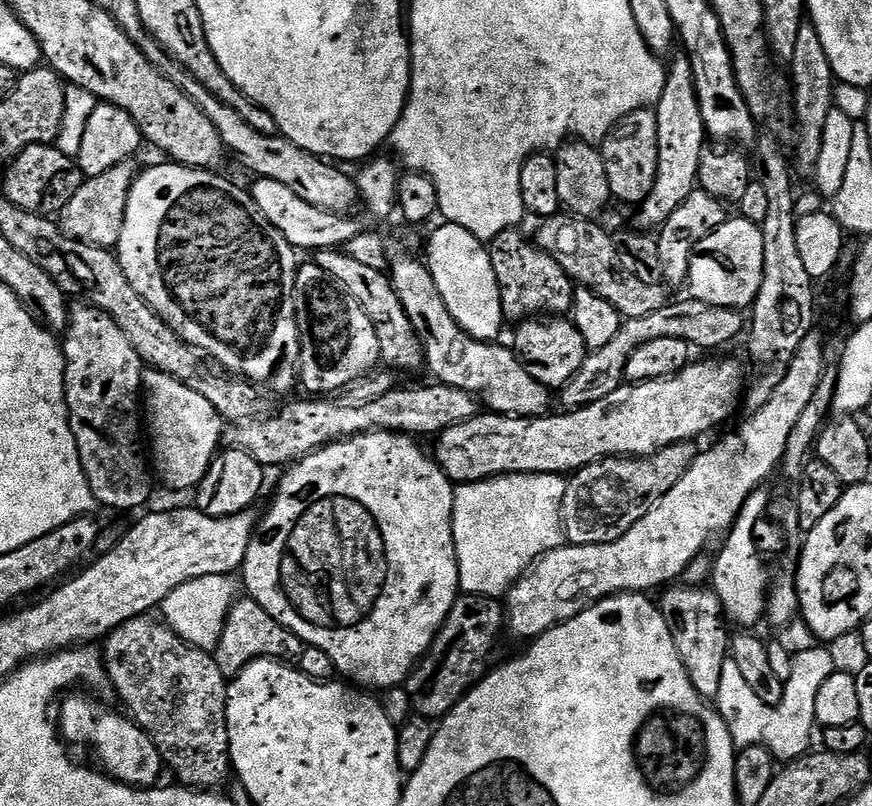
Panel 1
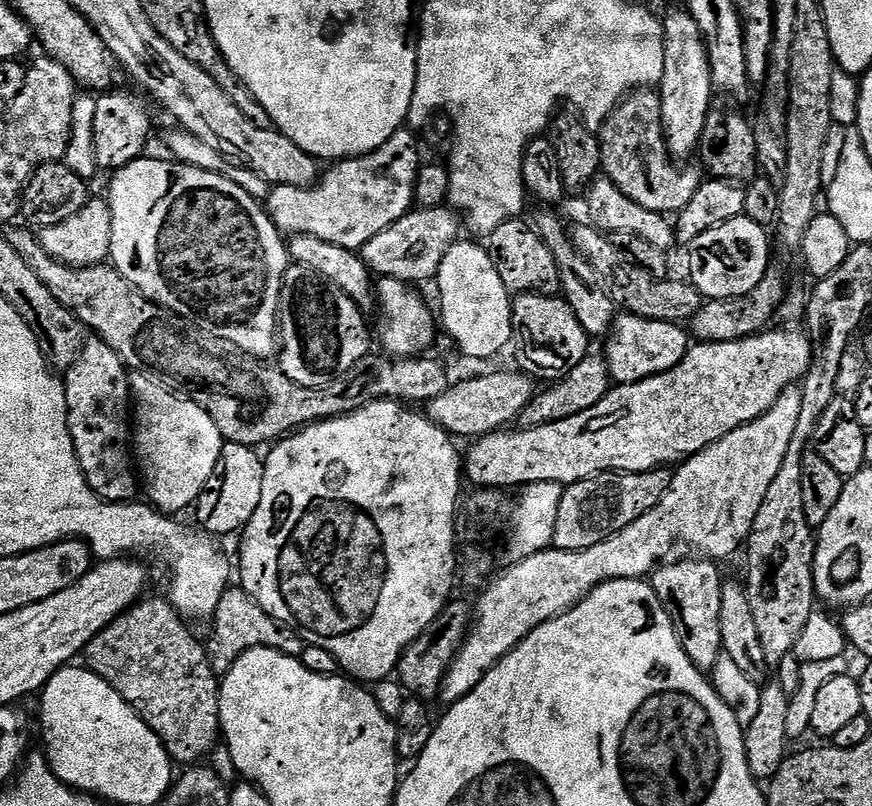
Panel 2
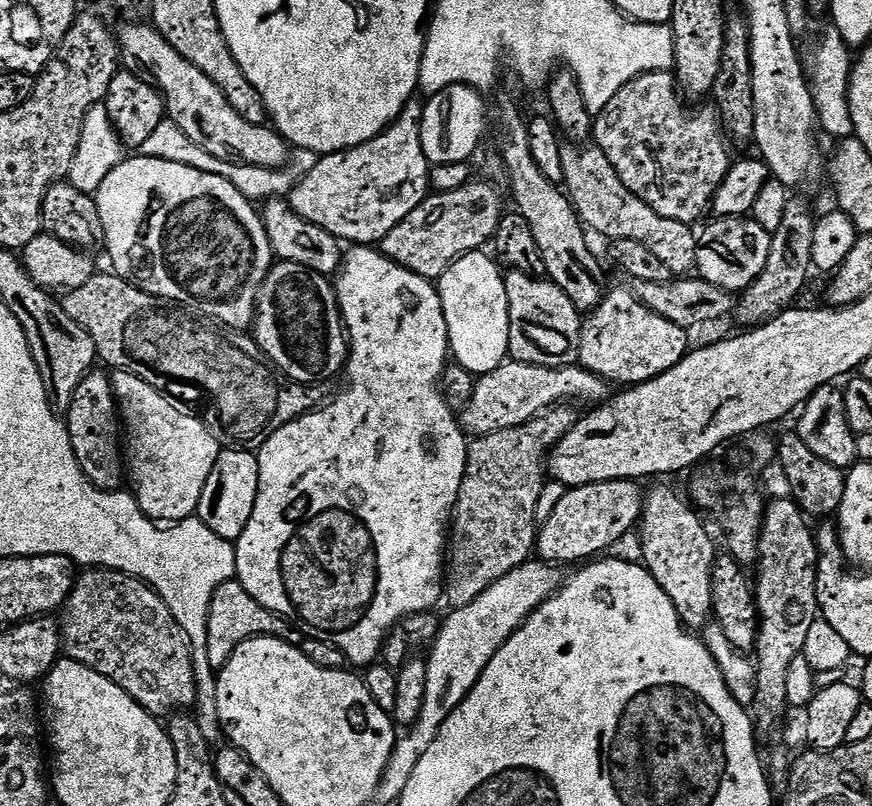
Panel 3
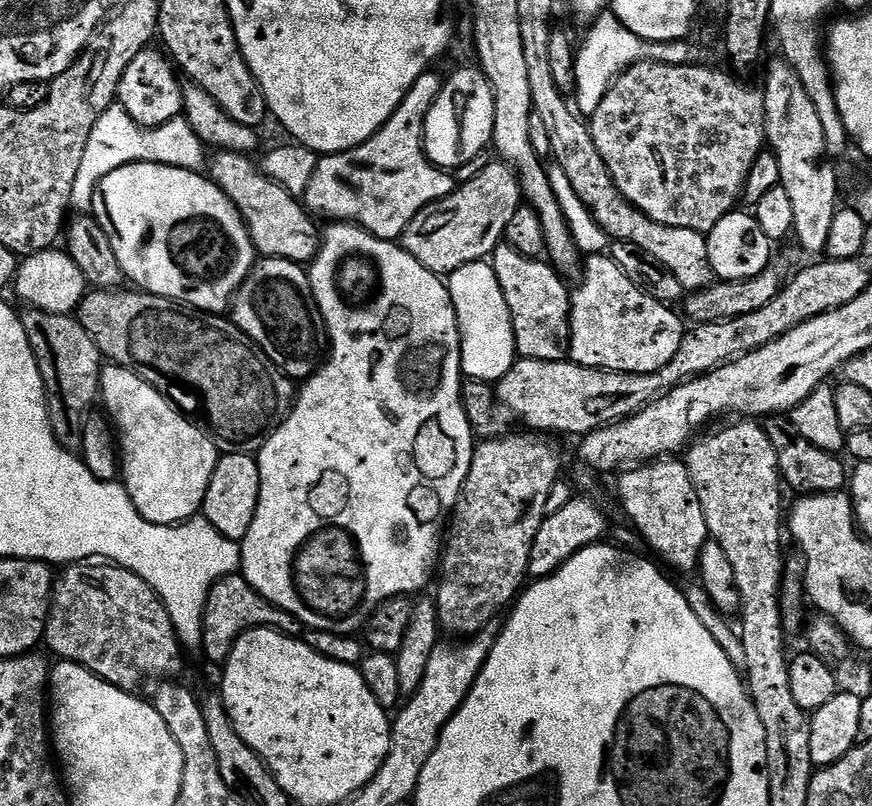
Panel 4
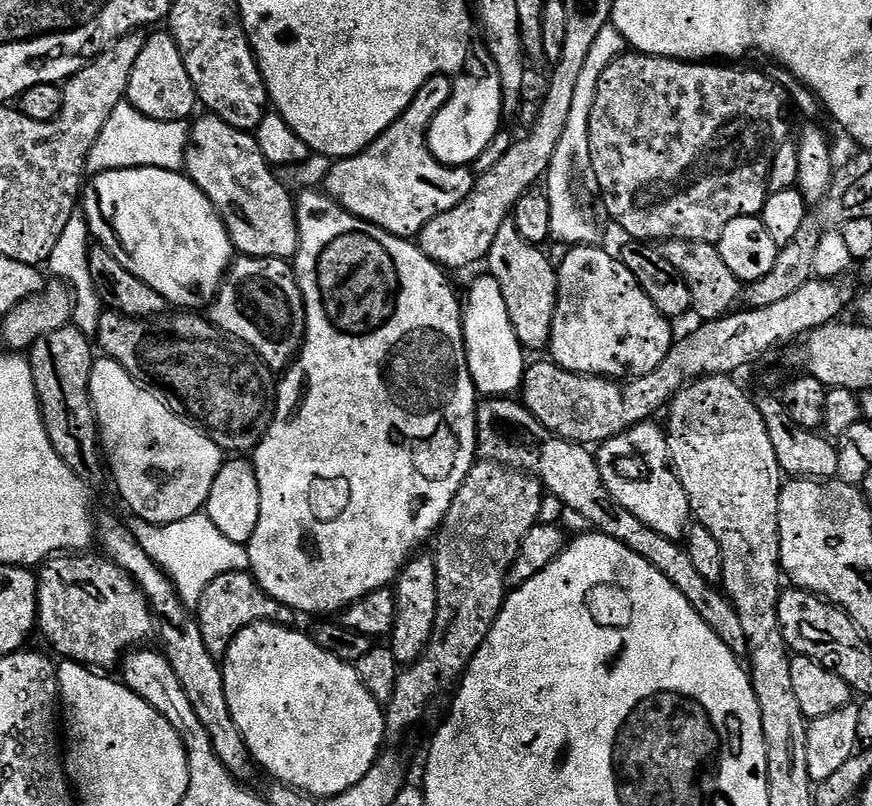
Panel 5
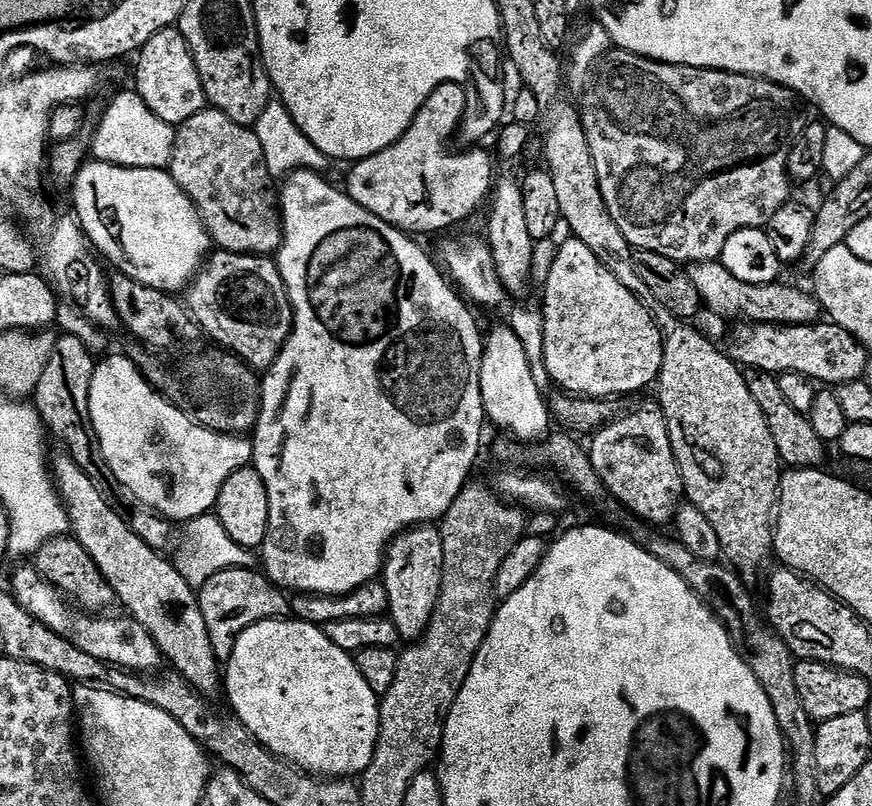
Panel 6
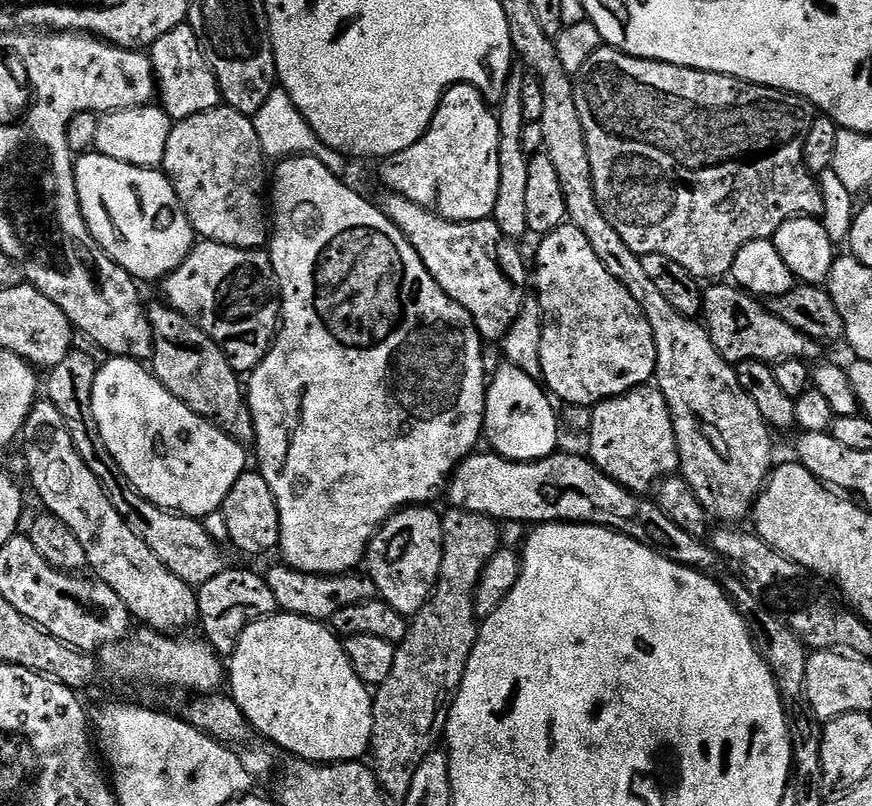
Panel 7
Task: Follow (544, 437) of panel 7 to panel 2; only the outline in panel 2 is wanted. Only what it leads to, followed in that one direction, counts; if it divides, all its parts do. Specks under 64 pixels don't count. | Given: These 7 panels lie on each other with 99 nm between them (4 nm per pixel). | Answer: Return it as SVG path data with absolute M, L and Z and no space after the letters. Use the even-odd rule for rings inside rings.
M467 238L461 239L454 246L450 246L450 250L446 254L446 258L442 258L442 266L438 270L438 274L436 275L434 281L435 287L440 287L440 312L438 308L438 316L442 321L442 328L444 326L445 330L452 335L452 340L457 344L458 347L461 348L462 351L465 352L466 355L469 356L472 360L488 360L491 356L496 356L500 351L505 347L506 349L509 347L511 338L512 338L512 302L513 297L506 290L506 286L502 282L502 278L498 278L498 270L494 266L494 262L490 258L490 254L488 253L487 247L483 243L480 244L471 244Z

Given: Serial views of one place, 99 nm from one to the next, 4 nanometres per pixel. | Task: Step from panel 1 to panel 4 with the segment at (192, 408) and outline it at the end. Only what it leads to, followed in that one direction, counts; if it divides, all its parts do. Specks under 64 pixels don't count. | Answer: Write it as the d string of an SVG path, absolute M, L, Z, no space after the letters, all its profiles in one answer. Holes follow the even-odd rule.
M109 363L100 369L100 395L103 411L118 437L122 483L130 494L138 514L152 524L183 524L193 519L204 507L204 495L210 486L218 453L209 436L205 436L188 417L169 404L154 386L142 382L138 374L128 368Z

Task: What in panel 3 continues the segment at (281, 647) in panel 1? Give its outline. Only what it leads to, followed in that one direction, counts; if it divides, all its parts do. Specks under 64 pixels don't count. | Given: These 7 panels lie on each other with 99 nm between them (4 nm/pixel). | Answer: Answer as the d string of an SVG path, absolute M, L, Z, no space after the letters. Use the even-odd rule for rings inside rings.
M233 578L222 582L222 586L214 590L214 598L210 598L210 614L206 622L206 654L210 658L210 666L217 670L224 668L226 662L230 662L234 650L238 650L242 642L252 640L256 636L273 636L297 646L303 644L306 639L295 624L255 600L239 580Z

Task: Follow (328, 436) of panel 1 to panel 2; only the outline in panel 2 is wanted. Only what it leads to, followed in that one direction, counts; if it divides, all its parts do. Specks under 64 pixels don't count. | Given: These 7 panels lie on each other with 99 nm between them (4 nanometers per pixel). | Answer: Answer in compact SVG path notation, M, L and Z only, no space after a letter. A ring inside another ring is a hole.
M519 370L512 372L488 372L485 376L472 376L469 380L449 383L446 394L428 401L426 415L442 431L453 438L468 436L475 438L490 432L499 432L511 420L515 421L524 412L524 407L531 402L534 395L533 377L525 376Z

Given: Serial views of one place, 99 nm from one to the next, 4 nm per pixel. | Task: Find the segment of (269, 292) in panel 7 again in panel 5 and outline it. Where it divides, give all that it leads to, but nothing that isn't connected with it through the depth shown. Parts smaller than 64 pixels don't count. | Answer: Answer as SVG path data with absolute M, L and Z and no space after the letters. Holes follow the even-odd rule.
M237 259L229 268L224 283L220 285L220 295L216 297L210 308L210 319L226 335L234 337L235 340L241 340L243 344L254 349L269 368L287 369L300 354L300 347L304 344L304 331L308 325L304 295L296 281L293 265L287 260Z

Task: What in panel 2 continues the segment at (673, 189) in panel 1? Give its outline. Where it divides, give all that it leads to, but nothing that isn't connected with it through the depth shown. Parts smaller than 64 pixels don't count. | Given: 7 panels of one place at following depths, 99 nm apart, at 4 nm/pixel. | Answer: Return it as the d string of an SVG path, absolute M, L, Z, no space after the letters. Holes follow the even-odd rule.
M673 6L668 13L663 13L664 53L662 54L662 78L658 85L660 105L662 106L662 126L664 141L673 160L684 162L687 156L697 155L702 130L706 126L706 118L714 103L714 89L710 74L710 58L706 54L706 46L702 38L702 30L698 30L698 22L684 8Z

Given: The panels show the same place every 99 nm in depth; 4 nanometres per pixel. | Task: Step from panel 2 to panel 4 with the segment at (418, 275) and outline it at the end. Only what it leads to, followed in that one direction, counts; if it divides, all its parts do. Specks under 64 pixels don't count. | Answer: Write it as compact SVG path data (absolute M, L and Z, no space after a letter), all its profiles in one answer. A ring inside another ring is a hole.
M492 162L473 181L459 185L446 198L436 200L423 208L410 222L410 226L406 226L402 246L410 255L418 258L418 262L422 262L426 270L444 278L449 272L458 270L470 262L487 261L504 240L506 226L510 226L510 218L514 218L520 207L522 207L522 193L516 172L509 164Z

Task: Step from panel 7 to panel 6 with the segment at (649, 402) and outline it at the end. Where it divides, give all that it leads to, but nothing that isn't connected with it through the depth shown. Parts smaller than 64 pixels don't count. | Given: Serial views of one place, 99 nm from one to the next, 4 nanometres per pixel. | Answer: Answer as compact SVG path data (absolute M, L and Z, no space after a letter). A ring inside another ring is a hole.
M652 402L626 413L625 416L619 416L617 415L591 437L593 440L592 448L590 444L590 455L594 470L598 470L607 495L617 500L627 511L629 508L634 515L641 516L652 524L671 525L676 519L676 510L685 499L685 494L684 479L678 462L674 458L664 412L660 409L659 403Z

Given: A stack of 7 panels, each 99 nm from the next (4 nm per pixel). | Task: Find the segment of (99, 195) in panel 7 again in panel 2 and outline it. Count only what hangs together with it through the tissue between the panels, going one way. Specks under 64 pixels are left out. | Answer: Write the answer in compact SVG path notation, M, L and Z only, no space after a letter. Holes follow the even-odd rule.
M148 159L135 160L119 169L113 175L116 177L112 180L112 189L106 193L108 207L112 209L111 263L116 271L122 273L147 300L161 304L174 314L186 318L191 324L197 324L202 330L206 330L218 338L226 338L226 342L234 342L234 346L238 346L238 350L242 350L246 354L261 358L271 357L271 352L273 355L278 348L280 291L284 285L284 275L290 263L285 237L275 222L269 218L265 205L261 201L255 200L246 190L242 190L242 186L230 182L230 178L195 168L189 164L173 162L171 159L168 159L169 161Z

